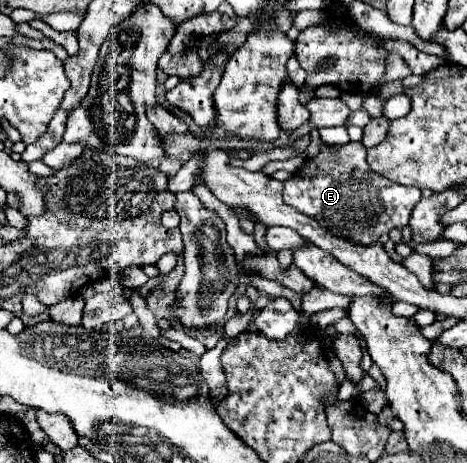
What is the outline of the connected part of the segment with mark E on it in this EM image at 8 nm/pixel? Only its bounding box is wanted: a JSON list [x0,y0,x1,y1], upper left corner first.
[284,142,422,244]

